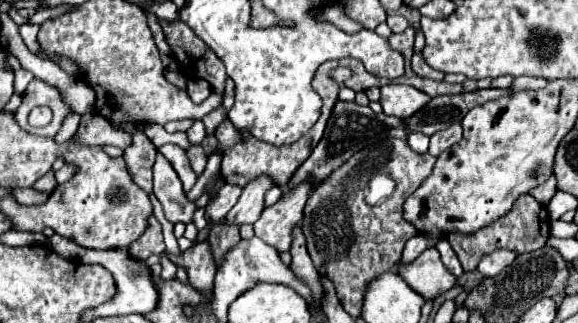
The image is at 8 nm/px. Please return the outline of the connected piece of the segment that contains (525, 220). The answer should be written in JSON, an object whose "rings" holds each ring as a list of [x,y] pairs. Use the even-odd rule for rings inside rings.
{"rings":[[[520,195],[520,199],[516,199],[514,207],[502,217],[498,219],[498,223],[492,223],[490,227],[482,227],[482,231],[470,233],[470,235],[448,235],[448,241],[452,245],[452,249],[456,251],[464,271],[474,271],[478,261],[498,249],[510,249],[510,251],[518,251],[518,253],[526,253],[526,251],[536,251],[542,245],[546,245],[550,237],[550,219],[546,213],[546,207],[542,207],[534,197],[530,195]]]}

